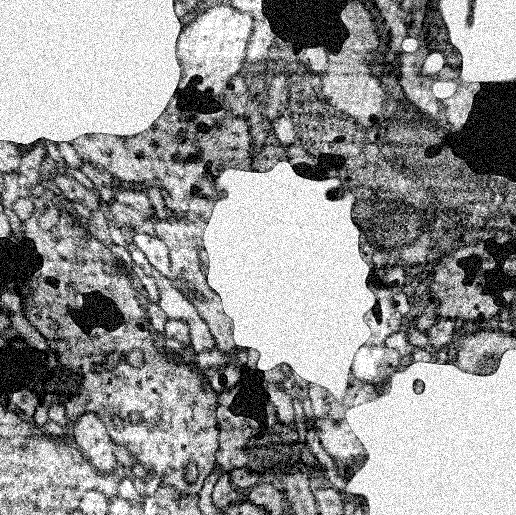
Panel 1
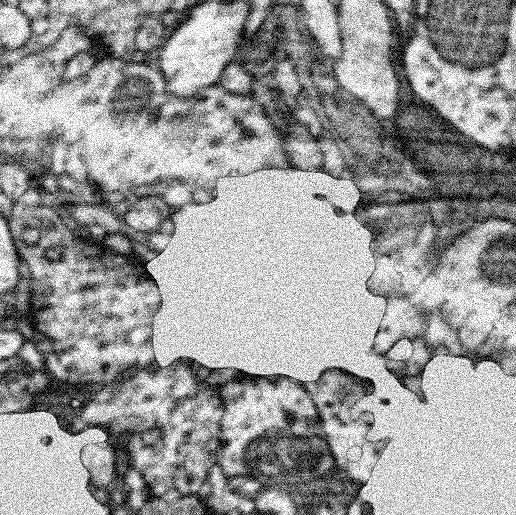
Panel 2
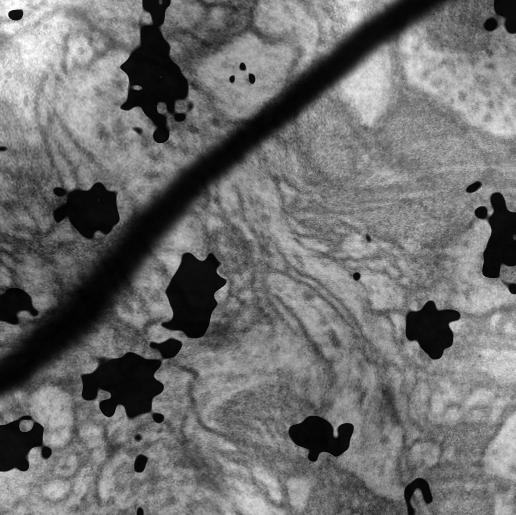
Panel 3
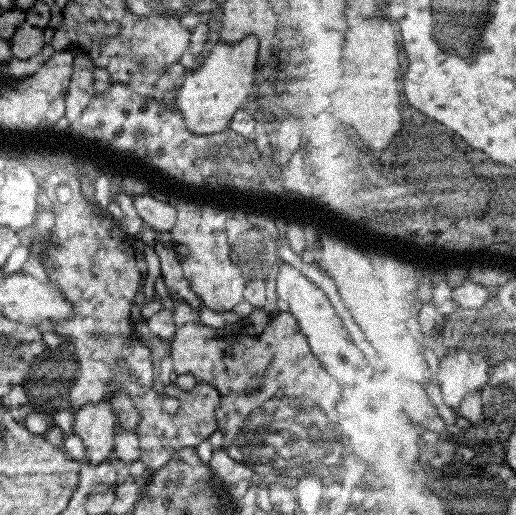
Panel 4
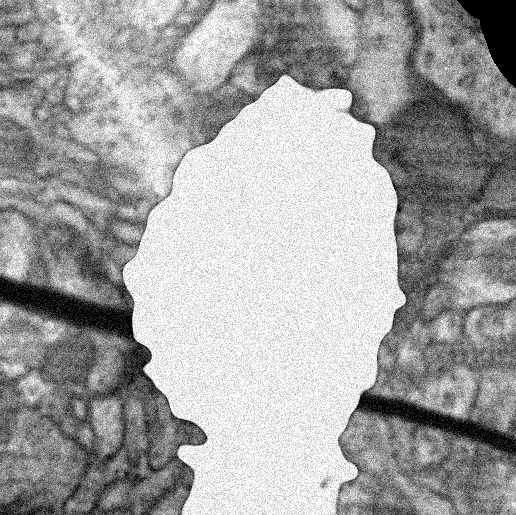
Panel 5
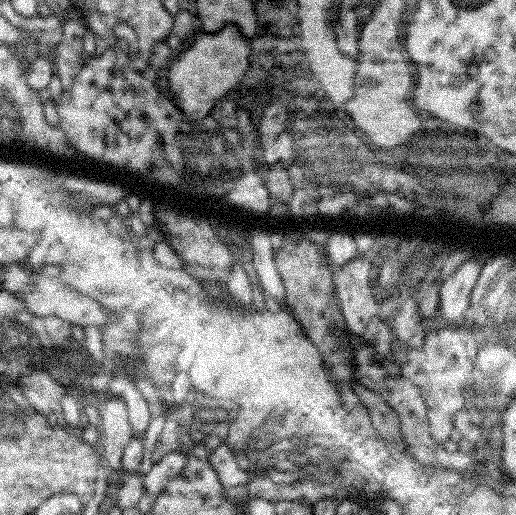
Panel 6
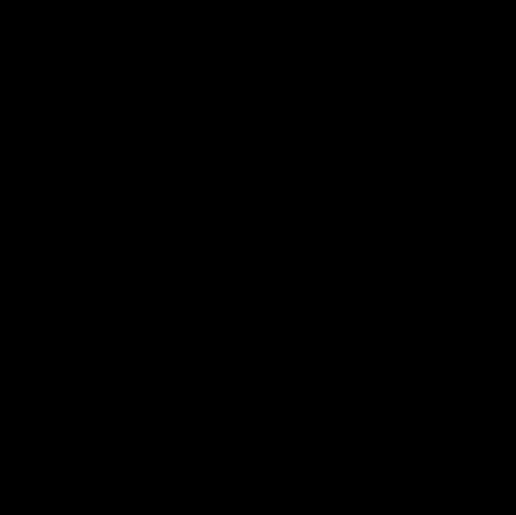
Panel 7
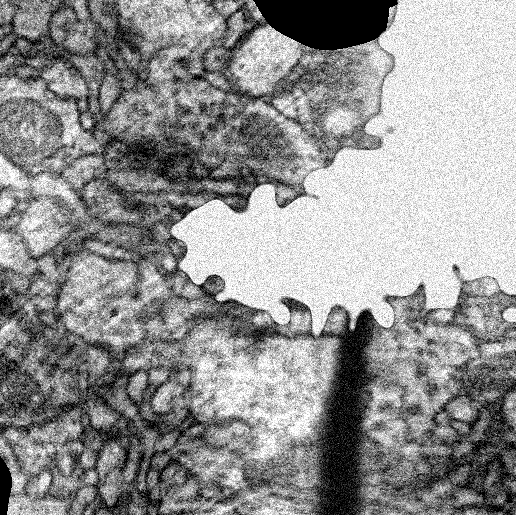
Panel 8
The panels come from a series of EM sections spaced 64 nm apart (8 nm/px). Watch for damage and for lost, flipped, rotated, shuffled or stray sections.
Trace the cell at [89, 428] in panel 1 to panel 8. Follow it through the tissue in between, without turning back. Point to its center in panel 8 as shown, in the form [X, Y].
[110, 463]

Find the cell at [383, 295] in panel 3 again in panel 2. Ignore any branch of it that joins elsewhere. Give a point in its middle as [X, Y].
[385, 329]

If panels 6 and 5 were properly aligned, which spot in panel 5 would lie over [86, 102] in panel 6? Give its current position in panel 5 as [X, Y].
[105, 119]

